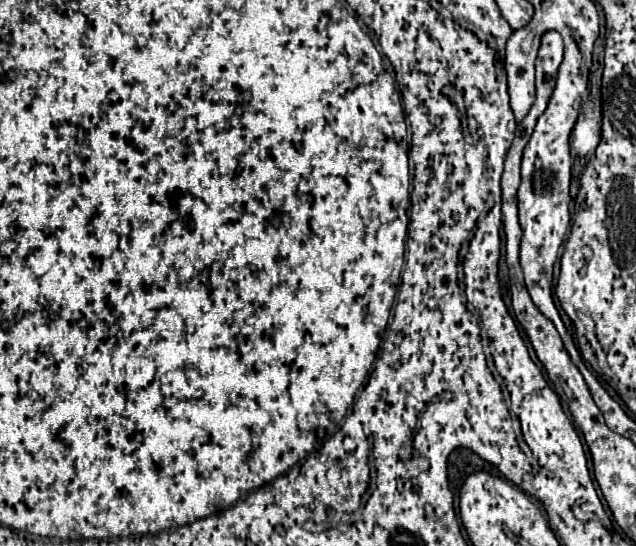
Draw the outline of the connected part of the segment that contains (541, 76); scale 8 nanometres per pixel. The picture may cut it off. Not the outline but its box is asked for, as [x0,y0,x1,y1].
[534,31,562,105]

